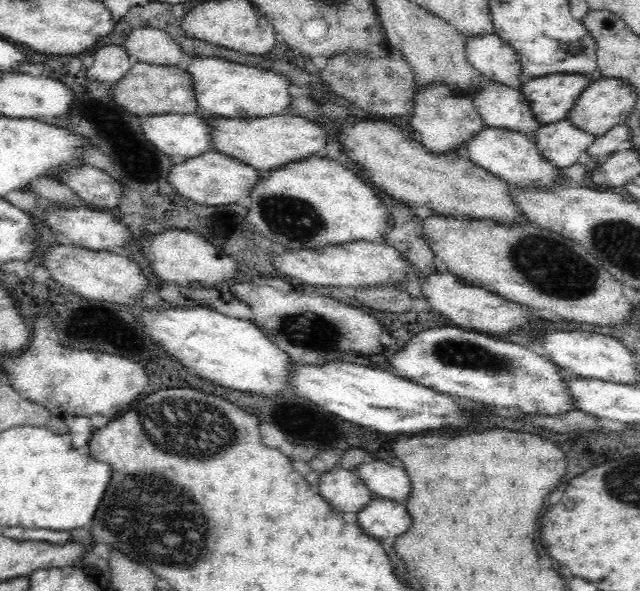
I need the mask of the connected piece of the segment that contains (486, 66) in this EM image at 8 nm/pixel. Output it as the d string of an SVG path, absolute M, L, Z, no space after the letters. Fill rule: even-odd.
M498 34L470 35L465 40L465 49L468 62L481 72L482 79L521 90L521 66L516 51Z

